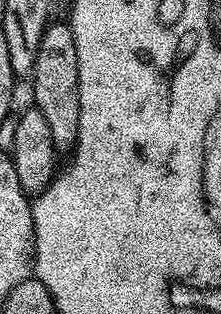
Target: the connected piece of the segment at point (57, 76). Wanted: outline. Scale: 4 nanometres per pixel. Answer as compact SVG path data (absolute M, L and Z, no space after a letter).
M51 22L46 32L42 34L42 40L36 49L32 82L34 82L32 103L40 113L44 113L48 129L52 133L55 152L73 152L80 133L80 73L76 61L76 37L69 22Z

